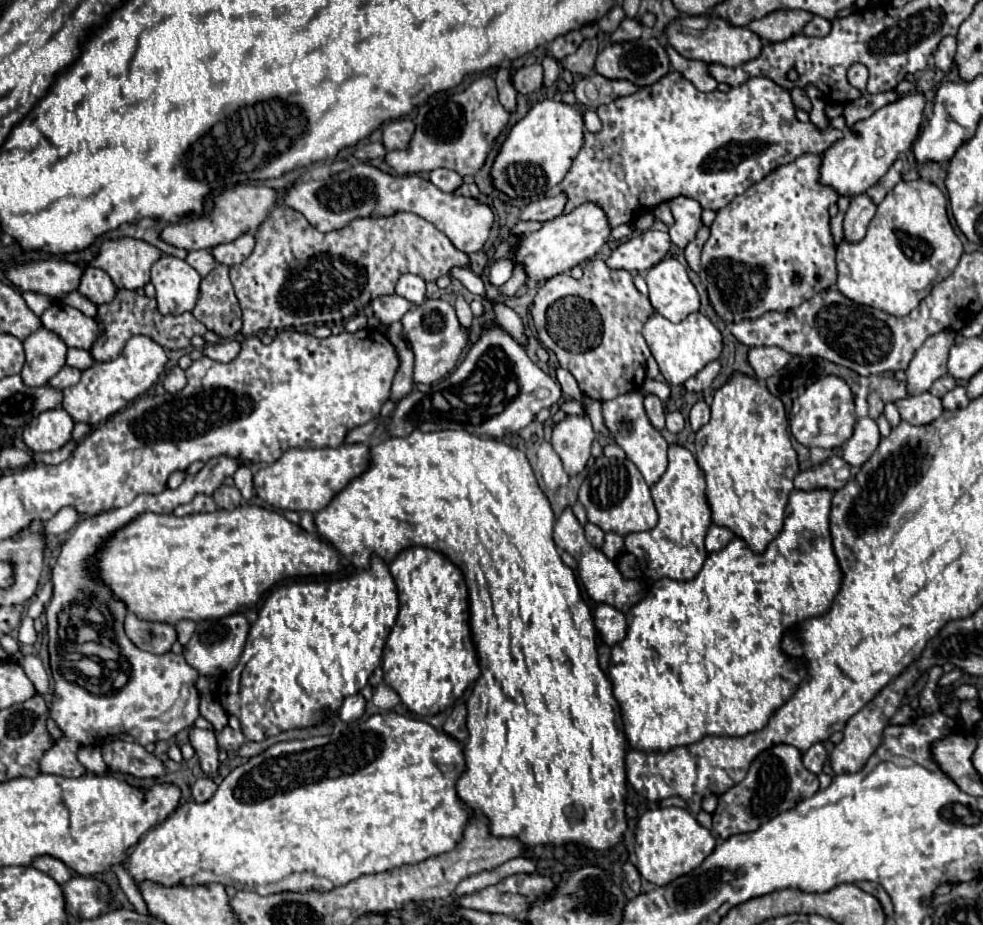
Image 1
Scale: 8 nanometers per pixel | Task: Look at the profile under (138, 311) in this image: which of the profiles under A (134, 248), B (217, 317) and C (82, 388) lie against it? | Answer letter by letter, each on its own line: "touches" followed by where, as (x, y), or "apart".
A: touches (129, 289)
B: touches (199, 321)
C: touches (127, 341)

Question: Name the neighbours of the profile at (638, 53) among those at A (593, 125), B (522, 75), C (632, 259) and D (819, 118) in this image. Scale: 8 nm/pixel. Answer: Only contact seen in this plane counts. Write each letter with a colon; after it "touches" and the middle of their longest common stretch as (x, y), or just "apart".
A: apart
B: apart
C: apart
D: apart

